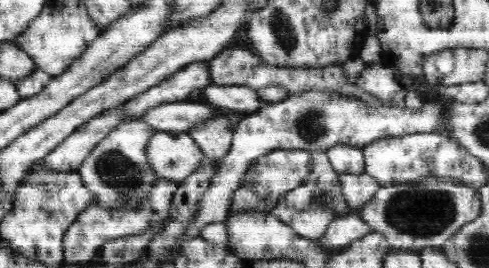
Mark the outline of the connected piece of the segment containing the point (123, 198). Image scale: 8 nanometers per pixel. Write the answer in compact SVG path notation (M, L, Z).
M141 119L123 122L110 131L81 163L77 173L101 208L127 209L139 206L143 197L152 191L153 185L161 180L149 166L146 151L155 132L153 126Z

